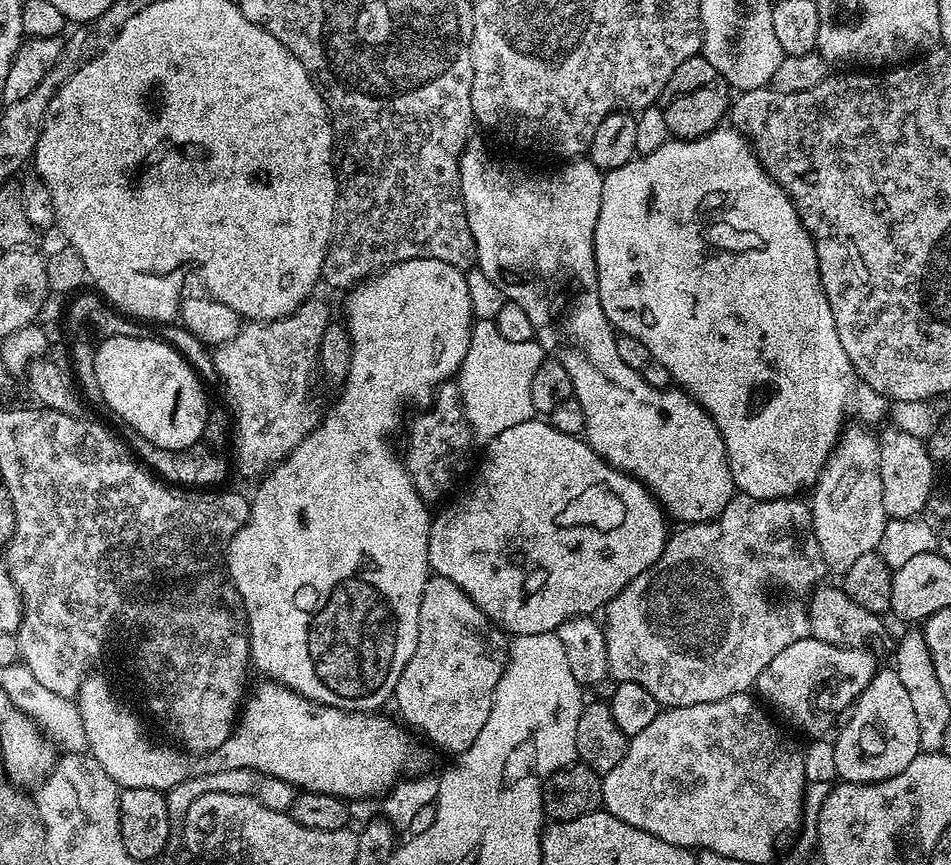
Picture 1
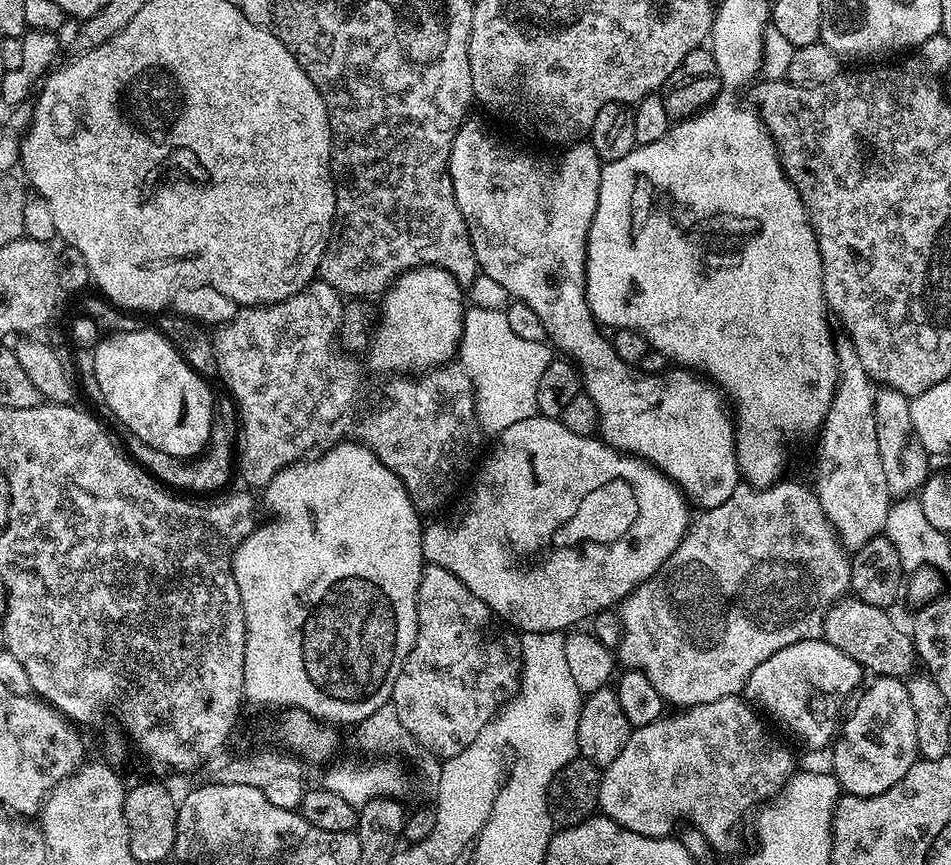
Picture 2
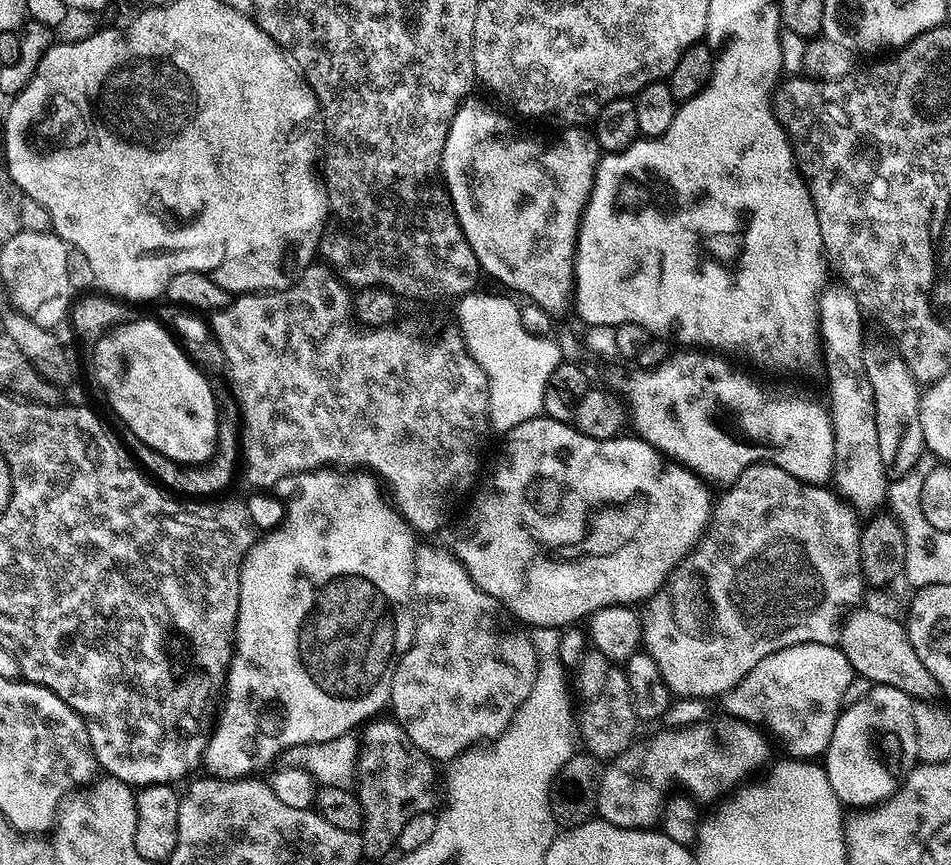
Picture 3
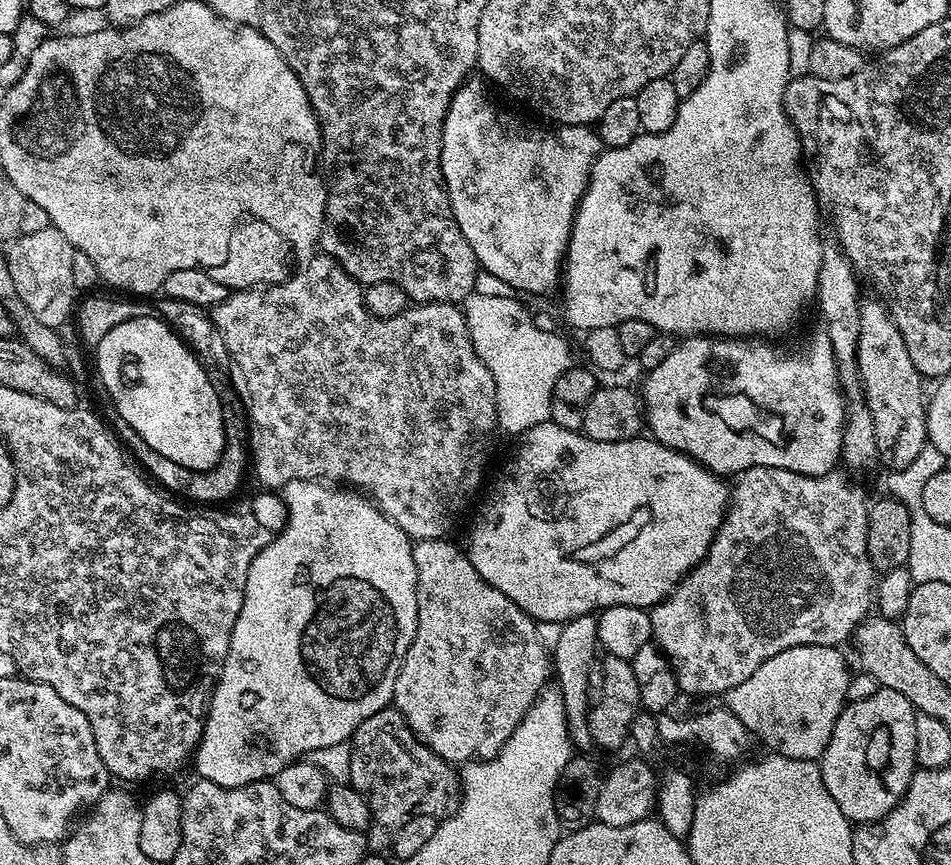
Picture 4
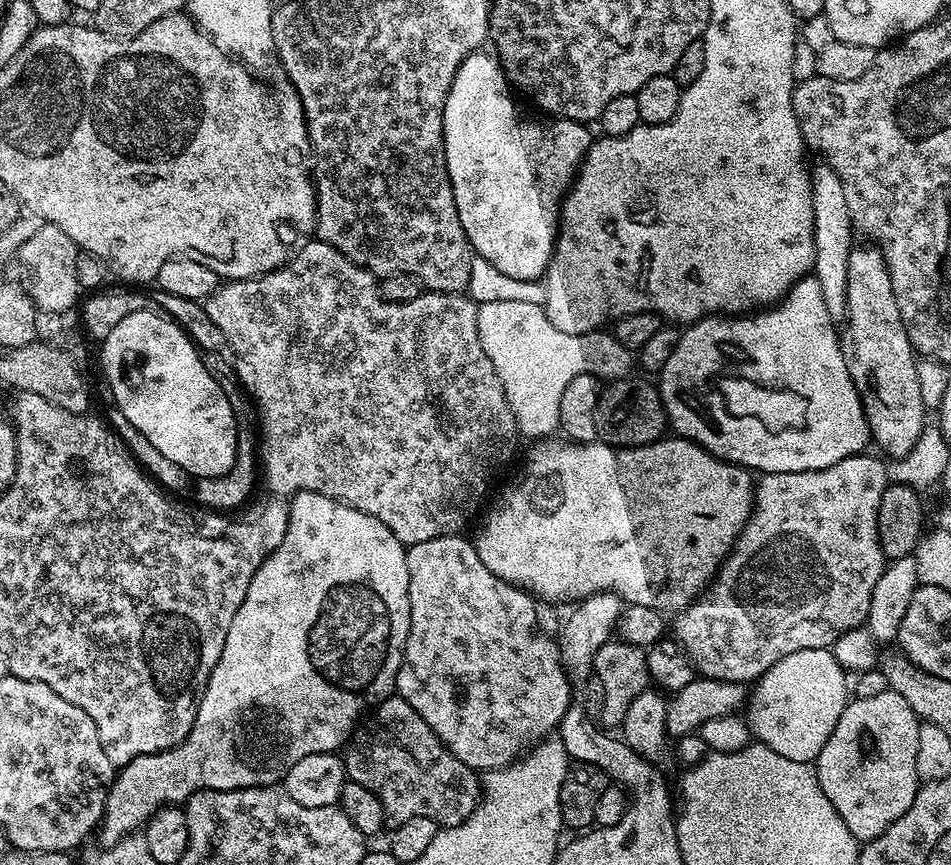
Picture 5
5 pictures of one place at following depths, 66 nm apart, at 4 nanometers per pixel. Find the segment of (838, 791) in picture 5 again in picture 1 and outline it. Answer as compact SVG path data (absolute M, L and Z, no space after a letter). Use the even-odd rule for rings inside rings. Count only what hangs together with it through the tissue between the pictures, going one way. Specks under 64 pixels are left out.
M881 667L876 671L866 690L862 690L860 697L852 705L850 715L852 717L845 722L844 729L837 734L836 745L832 748L832 764L836 767L841 781L850 784L876 784L879 780L885 780L906 770L906 766L910 766L910 762L914 762L914 758L920 755L918 718L914 714L914 706L898 678L895 667Z

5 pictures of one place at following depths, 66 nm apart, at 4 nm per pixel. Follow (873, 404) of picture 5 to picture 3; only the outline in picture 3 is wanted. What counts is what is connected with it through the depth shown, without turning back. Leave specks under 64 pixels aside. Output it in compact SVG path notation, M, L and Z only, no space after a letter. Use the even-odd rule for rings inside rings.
M903 359L869 363L868 377L874 390L874 418L878 422L878 450L882 450L882 466L889 477L906 475L917 467L920 455L925 455L920 421L921 389Z

